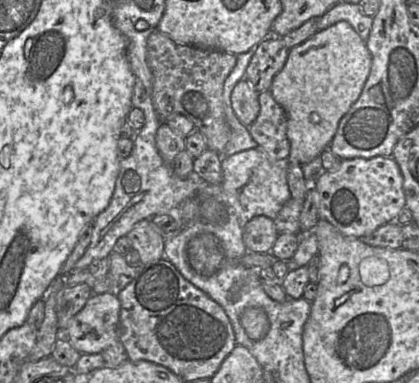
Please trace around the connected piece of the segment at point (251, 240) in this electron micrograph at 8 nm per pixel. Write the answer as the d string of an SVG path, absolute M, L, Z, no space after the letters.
M258 215L244 227L243 242L247 250L258 253L269 253L279 235L274 219Z

